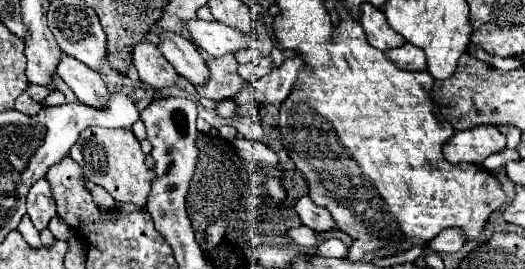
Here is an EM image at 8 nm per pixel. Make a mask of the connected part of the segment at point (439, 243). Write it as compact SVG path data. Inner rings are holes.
M446 228L442 230L434 240L430 240L428 246L432 246L434 252L456 252L462 248L462 244L466 242L466 236L460 228Z

